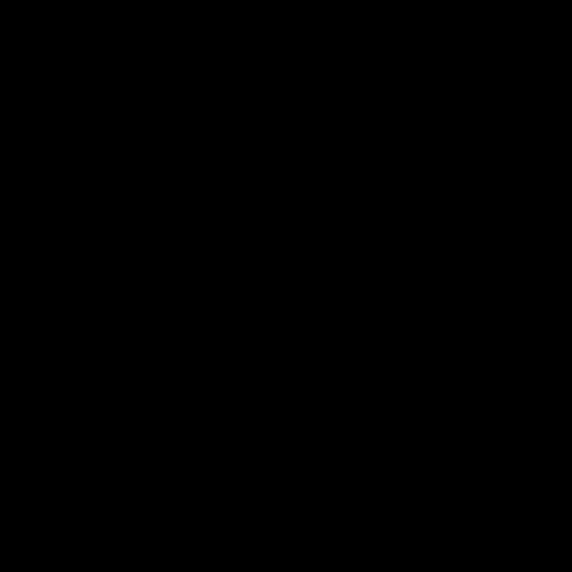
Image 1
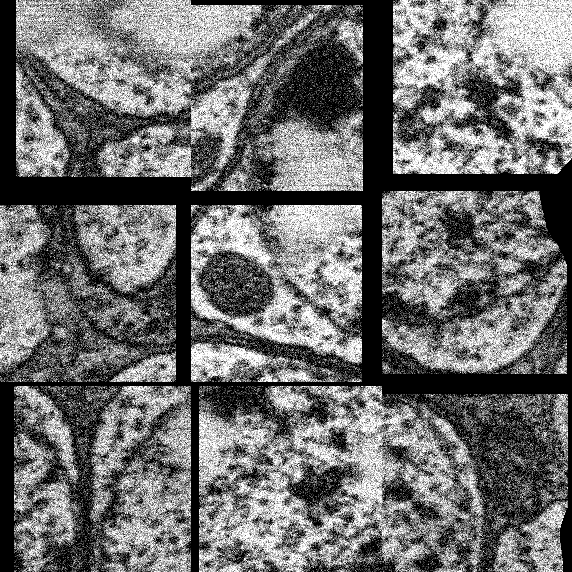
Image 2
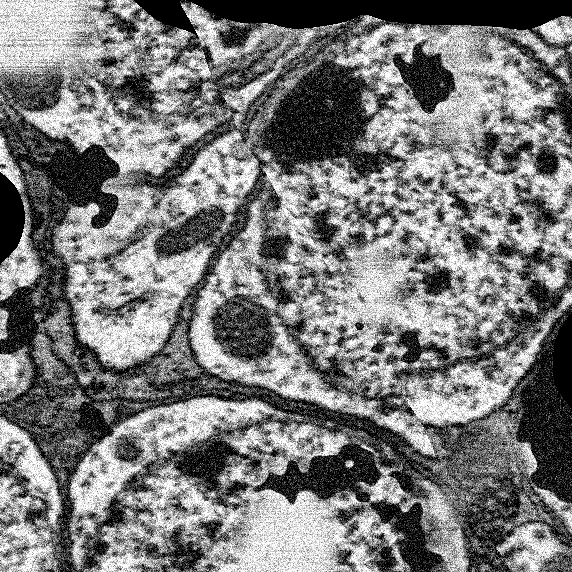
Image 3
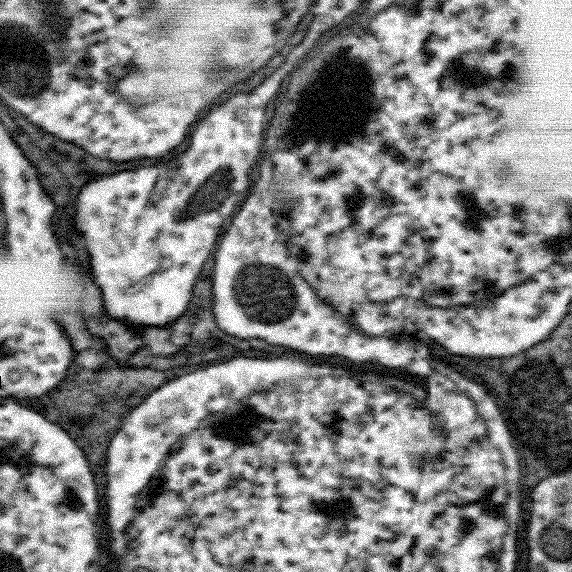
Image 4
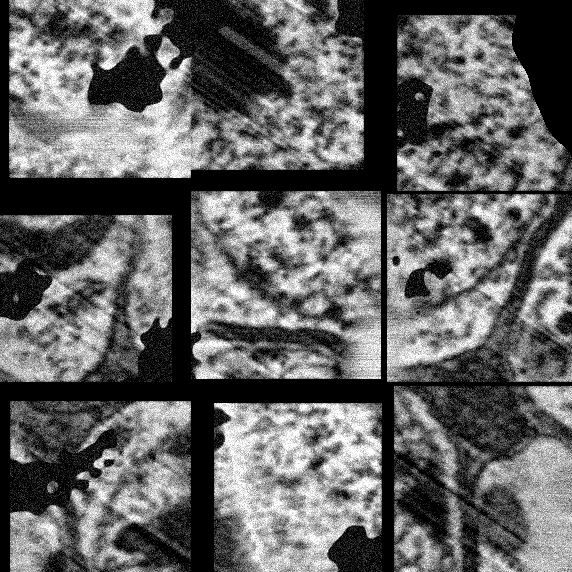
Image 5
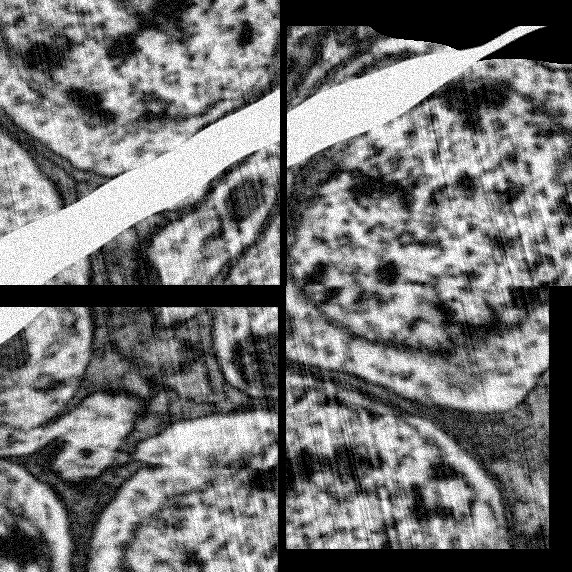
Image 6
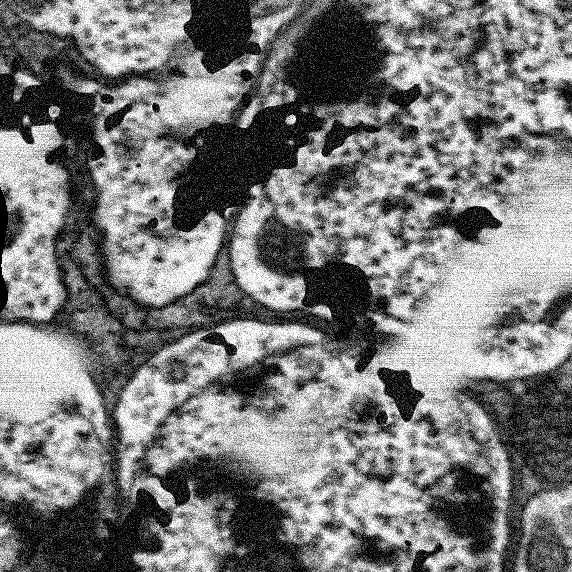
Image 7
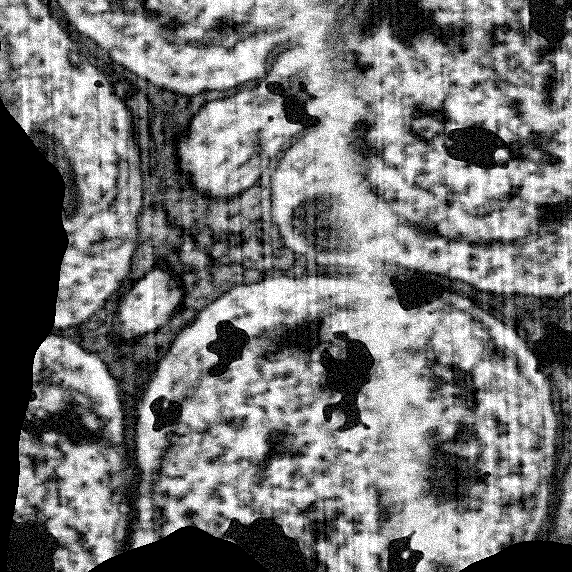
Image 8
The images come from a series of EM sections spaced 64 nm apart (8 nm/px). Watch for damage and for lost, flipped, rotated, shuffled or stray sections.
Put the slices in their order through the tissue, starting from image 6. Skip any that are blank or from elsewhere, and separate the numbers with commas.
6, 8, 2, 4, 3, 7, 5

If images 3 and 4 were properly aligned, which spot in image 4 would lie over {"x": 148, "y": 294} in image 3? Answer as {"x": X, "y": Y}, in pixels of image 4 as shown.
{"x": 161, "y": 268}

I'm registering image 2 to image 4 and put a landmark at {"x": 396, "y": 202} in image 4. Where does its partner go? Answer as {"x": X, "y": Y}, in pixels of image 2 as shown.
{"x": 400, "y": 169}

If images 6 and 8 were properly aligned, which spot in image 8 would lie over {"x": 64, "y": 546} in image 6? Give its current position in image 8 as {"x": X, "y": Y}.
{"x": 111, "y": 424}

